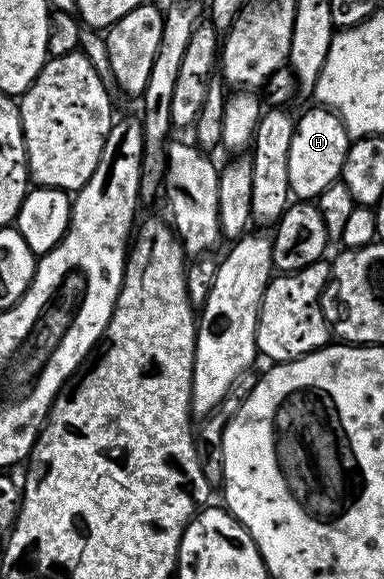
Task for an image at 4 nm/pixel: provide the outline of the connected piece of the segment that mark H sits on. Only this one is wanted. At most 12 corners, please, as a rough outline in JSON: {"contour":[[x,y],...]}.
{"contour":[[333,111],[297,116],[290,193],[317,200],[339,182],[352,142]]}

